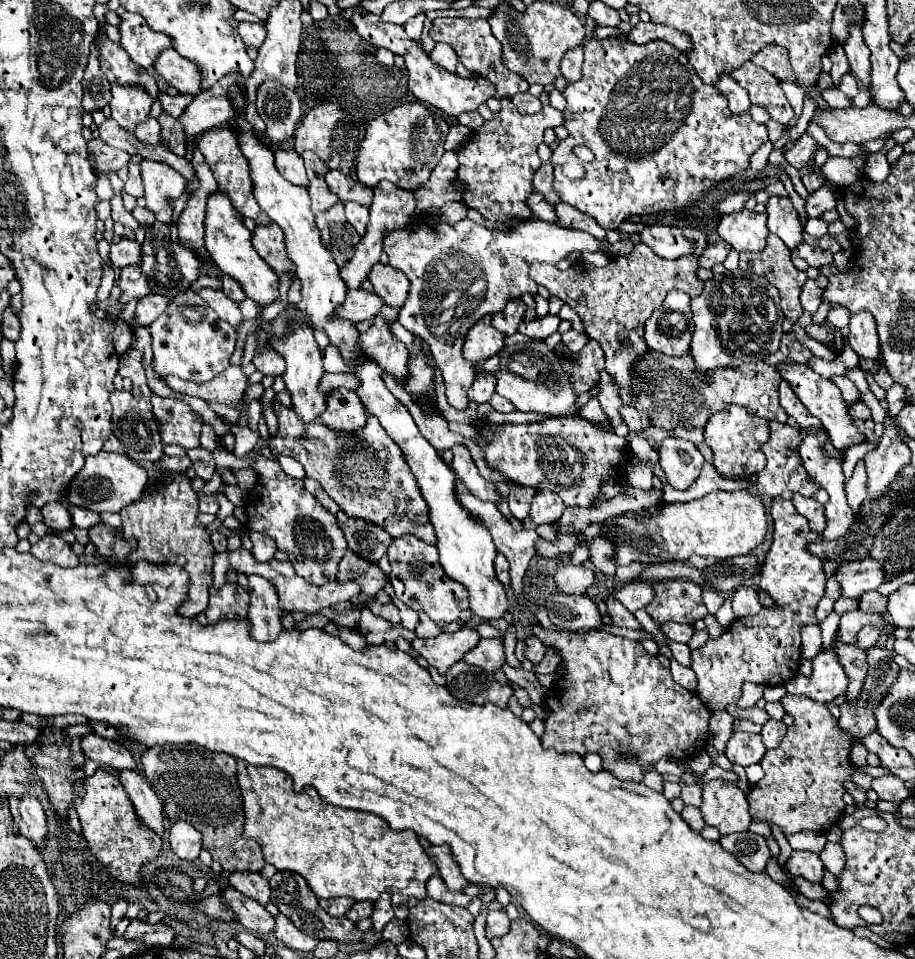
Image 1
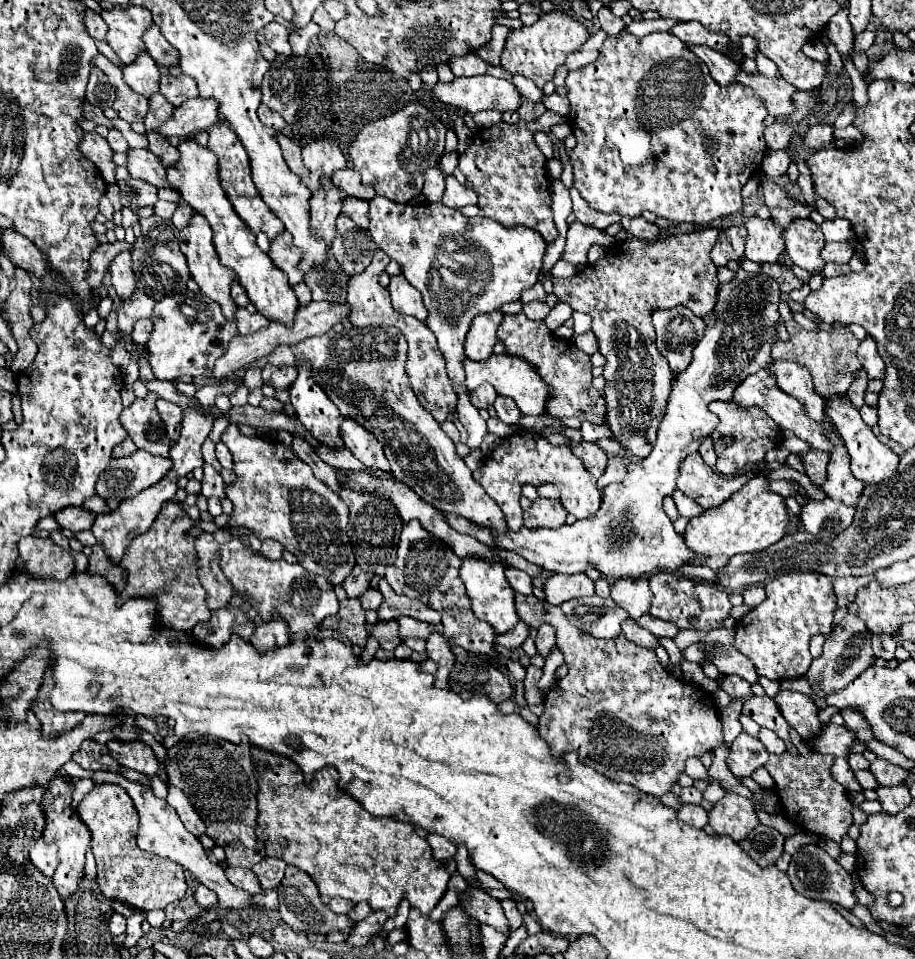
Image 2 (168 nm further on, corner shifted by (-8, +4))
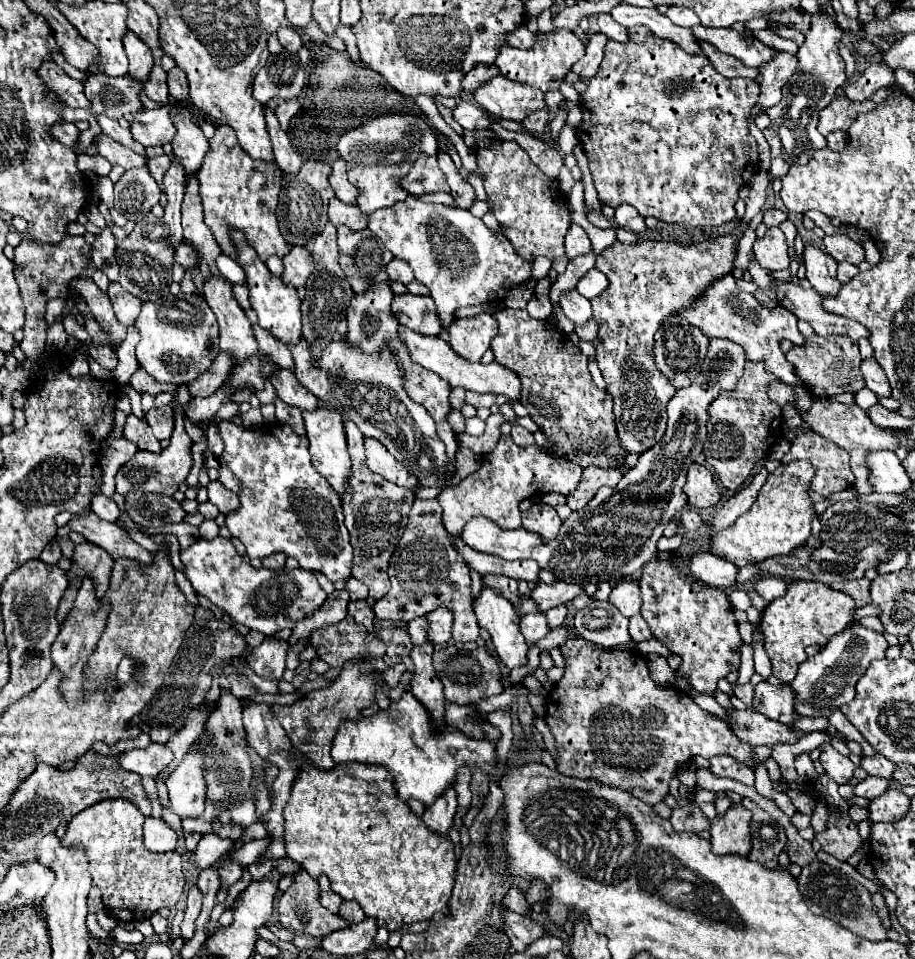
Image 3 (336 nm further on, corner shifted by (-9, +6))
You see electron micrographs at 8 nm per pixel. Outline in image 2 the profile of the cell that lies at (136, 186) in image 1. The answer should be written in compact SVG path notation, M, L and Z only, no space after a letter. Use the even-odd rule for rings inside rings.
M133 177L117 183L121 189L121 205L137 213L141 207L153 207L157 203L157 187Z

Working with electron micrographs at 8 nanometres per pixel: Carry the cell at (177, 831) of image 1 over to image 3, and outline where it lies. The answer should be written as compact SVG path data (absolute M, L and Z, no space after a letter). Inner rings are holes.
M200 747L194 753L186 753L184 761L168 777L166 787L170 795L170 807L182 819L196 819L206 807L206 753Z

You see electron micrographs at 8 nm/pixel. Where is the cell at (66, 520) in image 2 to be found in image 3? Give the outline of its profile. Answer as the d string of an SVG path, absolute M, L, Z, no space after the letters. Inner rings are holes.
M92 511L74 515L68 521L68 527L72 531L82 533L90 543L96 543L96 545L104 547L106 551L110 551L114 559L130 557L140 563L152 563L152 555L142 545L132 541L132 537L126 529L118 527L116 523L98 519L98 515L94 515Z

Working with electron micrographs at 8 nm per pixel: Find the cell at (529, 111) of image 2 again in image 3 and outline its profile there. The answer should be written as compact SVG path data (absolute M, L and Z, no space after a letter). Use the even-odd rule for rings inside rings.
M534 111L534 115L528 115L522 123L524 123L524 127L530 131L530 135L540 137L540 135L546 131L548 121L550 121L548 111Z

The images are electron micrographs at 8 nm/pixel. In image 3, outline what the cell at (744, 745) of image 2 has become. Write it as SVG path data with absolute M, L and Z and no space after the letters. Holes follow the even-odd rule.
M730 755L714 757L710 761L710 771L718 777L730 777L730 779L742 781L744 785L754 785L752 767L746 767L744 763L738 763L738 759L730 759Z

